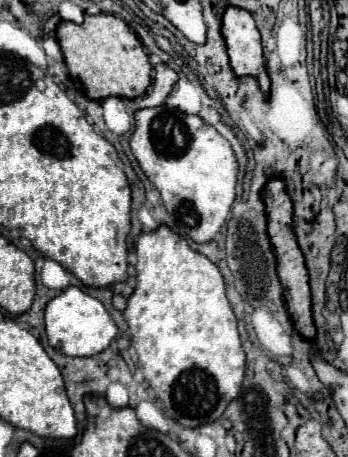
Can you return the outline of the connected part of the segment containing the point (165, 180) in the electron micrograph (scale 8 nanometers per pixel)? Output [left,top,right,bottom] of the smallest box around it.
[130,106,238,244]

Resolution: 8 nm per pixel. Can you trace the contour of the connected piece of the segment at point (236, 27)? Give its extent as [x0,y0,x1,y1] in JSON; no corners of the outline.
[222,6,270,96]

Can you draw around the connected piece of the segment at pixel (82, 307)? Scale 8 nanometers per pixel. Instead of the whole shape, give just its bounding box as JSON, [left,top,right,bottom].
[46,286,118,356]

